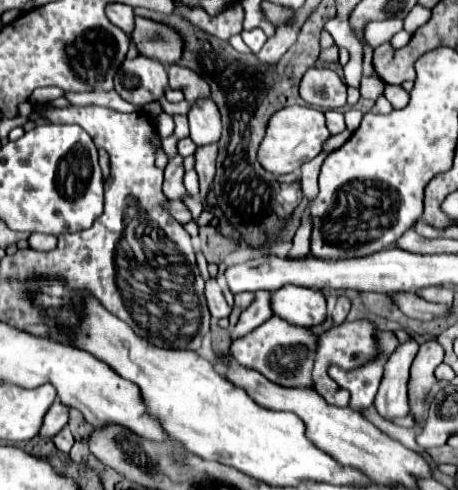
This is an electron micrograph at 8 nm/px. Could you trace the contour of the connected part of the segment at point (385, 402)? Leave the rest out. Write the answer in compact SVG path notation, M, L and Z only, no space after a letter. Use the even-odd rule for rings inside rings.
M415 337L399 343L383 369L383 379L375 395L375 407L385 419L407 415L407 381L417 351L419 343L415 341Z

